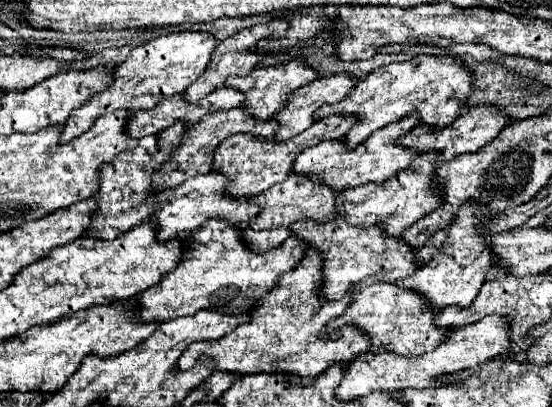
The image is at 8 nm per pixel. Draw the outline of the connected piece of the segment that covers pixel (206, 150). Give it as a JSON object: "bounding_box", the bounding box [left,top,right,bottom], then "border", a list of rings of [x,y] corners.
{"bounding_box":[158,106,280,188],"border":[[[242,106],[222,110],[222,112],[210,112],[198,124],[194,124],[194,128],[190,128],[190,132],[186,132],[186,140],[182,140],[182,148],[178,148],[178,152],[174,152],[174,160],[170,160],[170,164],[162,166],[162,176],[158,176],[158,188],[162,188],[162,184],[166,184],[166,188],[176,188],[178,184],[186,182],[190,176],[208,174],[212,170],[212,156],[214,156],[218,144],[222,140],[230,138],[232,134],[254,132],[254,136],[274,138],[278,128],[280,128],[280,124],[274,118],[258,120],[258,118],[250,116],[246,112],[246,108],[242,108]]]}

